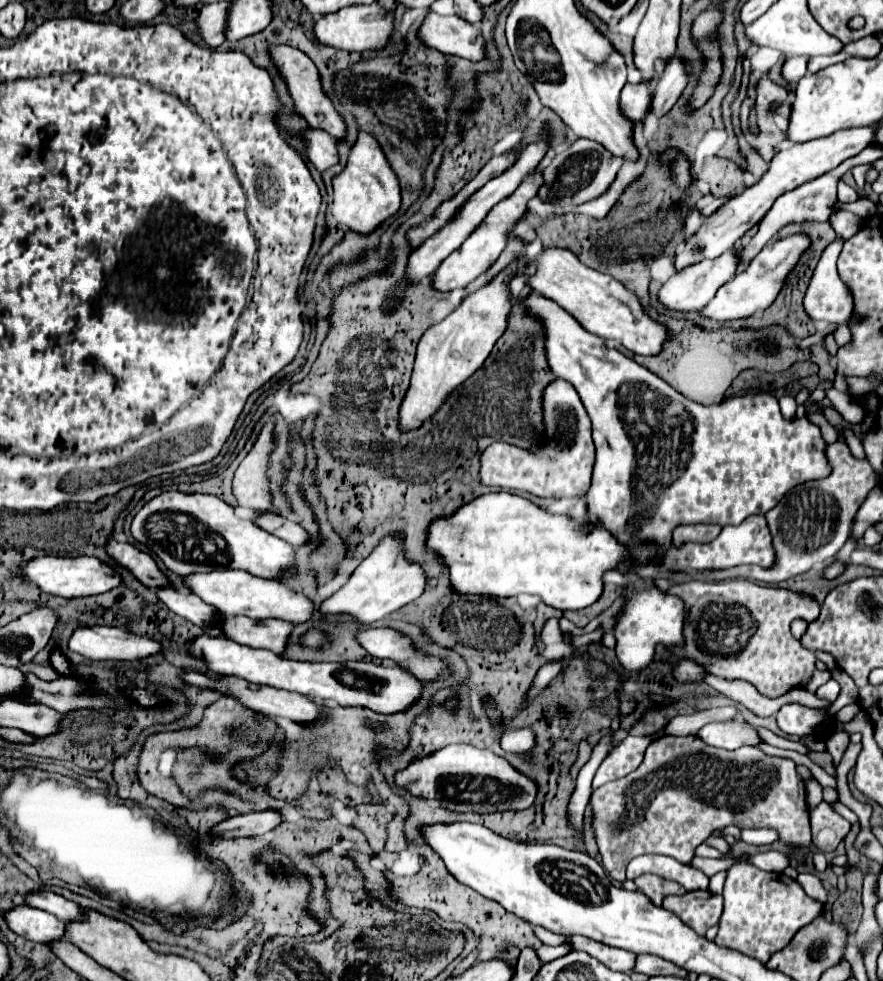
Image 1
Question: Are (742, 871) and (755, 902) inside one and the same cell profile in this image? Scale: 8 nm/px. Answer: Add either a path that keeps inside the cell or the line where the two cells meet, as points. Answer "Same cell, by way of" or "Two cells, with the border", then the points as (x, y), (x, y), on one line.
Same cell, by way of (742, 895)

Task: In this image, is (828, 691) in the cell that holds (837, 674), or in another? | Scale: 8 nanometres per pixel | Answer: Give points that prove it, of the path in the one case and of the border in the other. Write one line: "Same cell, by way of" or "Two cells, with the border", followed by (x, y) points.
Two cells, with the border (831, 704), (835, 702), (836, 699), (838, 699), (839, 694), (841, 692), (841, 687), (839, 683), (837, 683), (837, 681), (833, 679)

